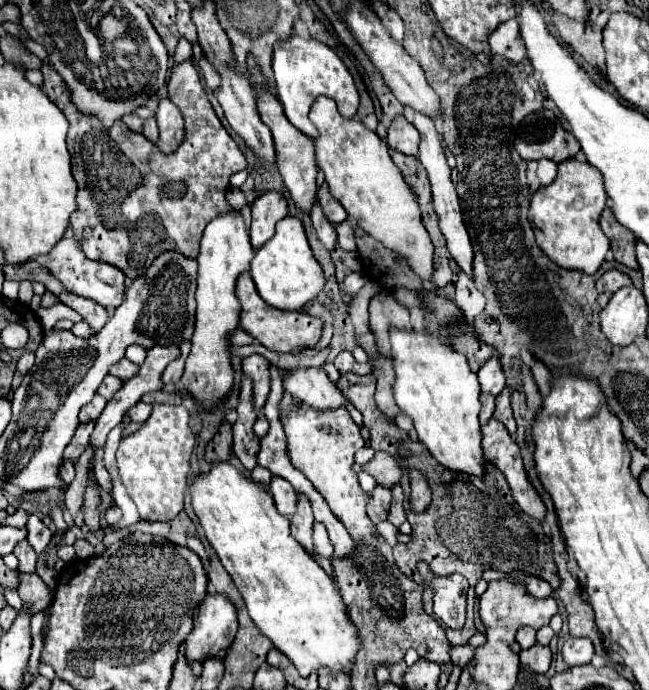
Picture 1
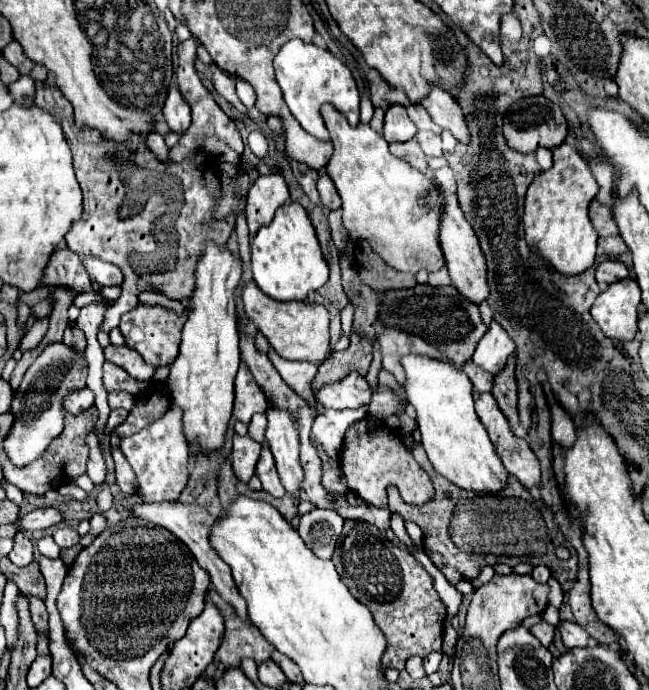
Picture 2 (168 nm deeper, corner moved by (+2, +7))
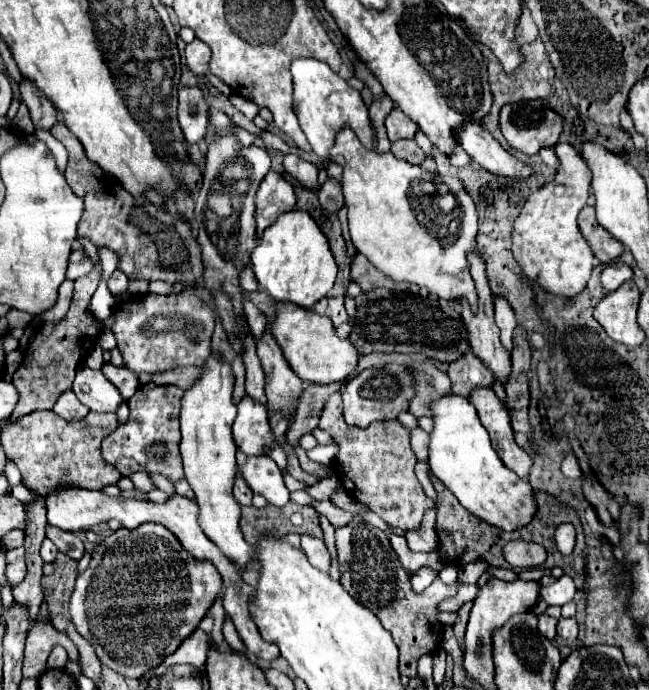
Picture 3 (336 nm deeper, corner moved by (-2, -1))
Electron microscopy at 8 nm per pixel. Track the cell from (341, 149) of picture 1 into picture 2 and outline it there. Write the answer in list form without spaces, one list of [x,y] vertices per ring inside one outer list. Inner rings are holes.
[[[322,106],[322,118],[334,144],[334,156],[326,170],[342,198],[342,224],[348,236],[352,240],[366,240],[398,272],[440,270],[446,264],[438,240],[444,204],[436,180],[392,156],[388,142],[370,124],[352,128],[334,106]]]

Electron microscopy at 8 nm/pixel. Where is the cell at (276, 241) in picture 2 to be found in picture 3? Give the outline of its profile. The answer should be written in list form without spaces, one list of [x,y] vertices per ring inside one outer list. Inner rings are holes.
[[[290,210],[276,224],[268,226],[250,262],[262,290],[278,302],[292,302],[302,308],[312,308],[324,298],[332,290],[338,272],[326,236],[304,210]]]

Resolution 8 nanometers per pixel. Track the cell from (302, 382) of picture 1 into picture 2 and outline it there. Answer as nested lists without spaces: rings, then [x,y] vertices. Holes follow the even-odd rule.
[[[350,372],[344,380],[334,384],[326,384],[320,390],[314,390],[314,396],[322,408],[346,410],[346,408],[360,408],[370,404],[372,388],[368,386],[366,378],[358,372]]]

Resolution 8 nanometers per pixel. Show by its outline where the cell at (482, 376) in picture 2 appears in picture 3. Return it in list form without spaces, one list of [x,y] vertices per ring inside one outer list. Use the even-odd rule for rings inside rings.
[[[468,352],[460,360],[452,362],[448,376],[452,380],[452,392],[458,396],[470,396],[472,390],[490,388],[494,384],[490,368],[482,364],[482,360],[474,352]]]

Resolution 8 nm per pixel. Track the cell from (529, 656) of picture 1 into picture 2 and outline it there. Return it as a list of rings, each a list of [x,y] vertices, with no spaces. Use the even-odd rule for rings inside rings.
[[[542,620],[542,622],[538,622],[536,626],[532,626],[530,630],[532,630],[532,634],[542,642],[542,646],[548,648],[548,646],[552,644],[552,636],[554,636],[554,630],[556,630],[554,626],[544,624],[544,620]]]

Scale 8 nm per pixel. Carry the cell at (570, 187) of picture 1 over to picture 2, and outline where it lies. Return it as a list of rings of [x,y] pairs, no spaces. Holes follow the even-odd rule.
[[[564,142],[552,152],[552,168],[540,172],[526,192],[522,216],[524,238],[528,240],[528,246],[538,252],[552,268],[556,268],[560,274],[572,276],[586,272],[594,264],[598,236],[590,224],[588,206],[598,192],[598,184],[576,148]]]

